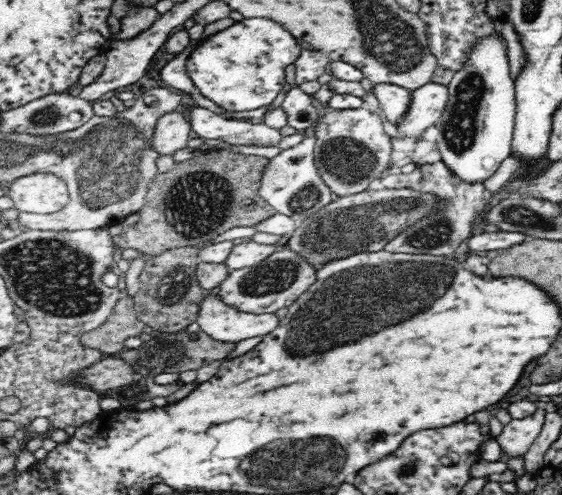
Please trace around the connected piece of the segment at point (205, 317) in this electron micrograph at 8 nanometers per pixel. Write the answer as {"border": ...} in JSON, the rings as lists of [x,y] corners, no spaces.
{"border":[[[205,292],[196,322],[211,339],[237,344],[257,335],[267,336],[280,320],[273,313],[241,312],[223,302],[219,294]]]}

